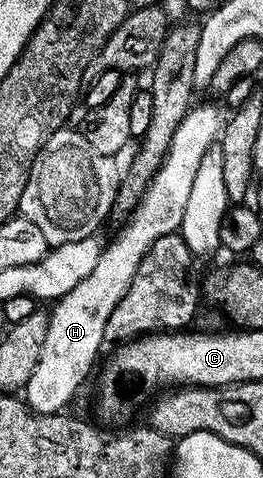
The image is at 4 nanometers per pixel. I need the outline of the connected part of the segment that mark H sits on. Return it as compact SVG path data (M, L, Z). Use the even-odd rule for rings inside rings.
M198 103L189 109L176 129L176 135L172 137L166 158L150 180L146 194L129 214L126 222L130 222L111 245L109 242L103 248L91 273L85 279L80 279L80 283L76 283L68 295L53 302L49 312L48 335L44 335L44 347L40 347L40 360L24 390L24 400L33 412L39 415L63 412L66 404L77 395L78 388L85 381L106 341L104 323L108 323L116 303L124 299L124 291L128 291L132 284L132 275L136 275L140 259L148 255L148 247L152 247L156 239L181 230L184 206L188 203L188 195L192 195L192 182L196 179L196 170L200 168L200 159L204 159L204 155L215 148L223 124L224 117L218 114L214 105Z

